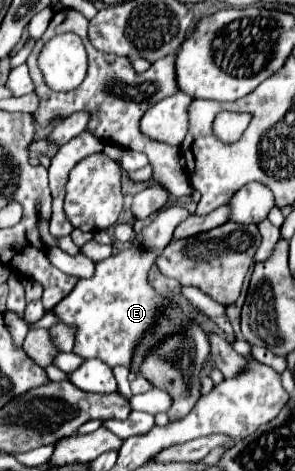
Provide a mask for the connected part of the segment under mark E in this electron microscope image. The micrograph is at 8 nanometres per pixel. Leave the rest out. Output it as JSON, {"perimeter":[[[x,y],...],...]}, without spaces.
{"perimeter":[[[139,241],[131,243],[131,249],[121,252],[120,259],[105,259],[95,265],[95,275],[79,279],[71,295],[67,295],[53,311],[63,323],[77,327],[73,353],[85,359],[101,359],[109,367],[131,367],[135,349],[141,339],[155,331],[165,307],[173,303],[171,297],[159,295],[148,281],[148,273],[159,251],[145,249]]]}

